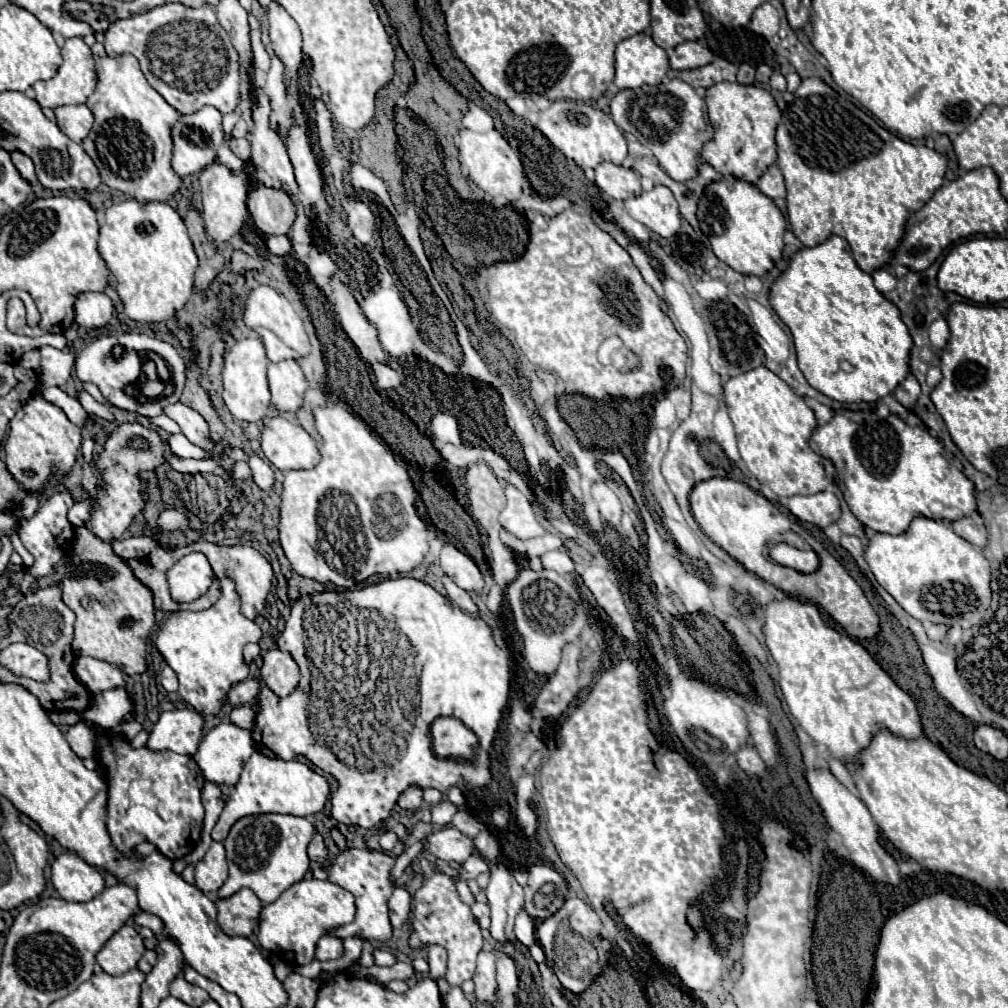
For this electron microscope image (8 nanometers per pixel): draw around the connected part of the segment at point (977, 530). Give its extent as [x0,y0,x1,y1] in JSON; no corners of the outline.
[951,516,987,548]

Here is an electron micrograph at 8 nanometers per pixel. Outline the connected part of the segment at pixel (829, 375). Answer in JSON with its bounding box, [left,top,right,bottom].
[769,236,913,404]

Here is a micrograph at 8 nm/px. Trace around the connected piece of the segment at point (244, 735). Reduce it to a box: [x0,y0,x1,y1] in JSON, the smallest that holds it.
[193,722,255,784]

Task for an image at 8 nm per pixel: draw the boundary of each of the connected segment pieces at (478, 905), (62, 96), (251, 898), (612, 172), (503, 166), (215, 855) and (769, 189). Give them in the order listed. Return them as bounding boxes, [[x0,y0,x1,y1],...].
[[471,900,489,928],[33,38,97,108],[217,888,261,936],[595,162,643,200],[457,128,525,208],[195,842,227,900],[757,166,787,200]]

